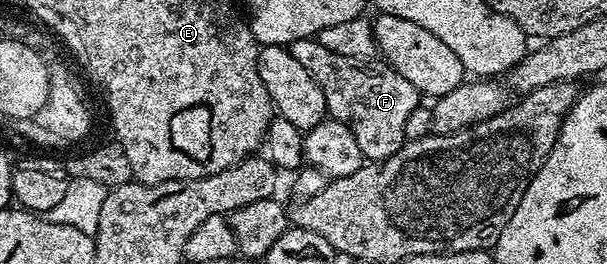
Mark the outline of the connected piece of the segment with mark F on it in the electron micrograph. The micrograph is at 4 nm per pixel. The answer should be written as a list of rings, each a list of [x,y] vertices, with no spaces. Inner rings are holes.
[[[316,36],[294,40],[287,49],[290,56],[314,76],[318,88],[322,88],[322,96],[326,96],[330,117],[350,128],[368,162],[384,162],[403,148],[406,120],[422,102],[420,90],[414,88],[406,76],[398,76],[398,72],[387,64],[363,70],[359,61],[338,56],[338,52],[330,52],[330,48],[322,48]]]

